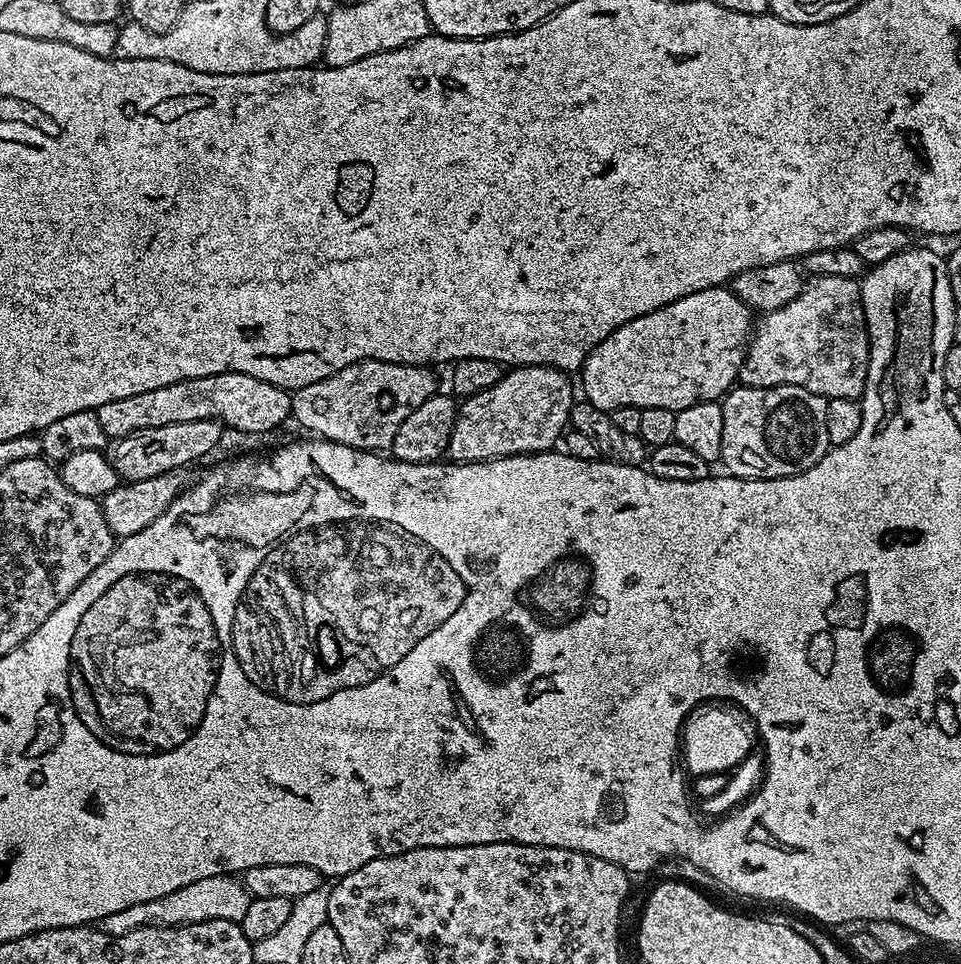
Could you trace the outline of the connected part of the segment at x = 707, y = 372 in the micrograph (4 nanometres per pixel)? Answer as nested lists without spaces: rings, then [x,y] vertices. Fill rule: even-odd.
[[[731,287],[707,288],[686,294],[686,298],[678,298],[650,314],[642,314],[618,326],[618,330],[598,342],[578,373],[584,387],[583,399],[603,412],[612,412],[622,406],[639,409],[662,406],[677,413],[697,402],[719,401],[739,381],[740,367],[744,365],[753,332],[754,313],[733,294]]]

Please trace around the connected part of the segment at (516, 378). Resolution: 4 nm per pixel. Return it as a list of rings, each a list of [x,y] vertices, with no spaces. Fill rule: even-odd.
[[[525,364],[505,371],[490,390],[467,397],[457,407],[447,459],[469,464],[555,449],[569,427],[572,414],[574,397],[568,380],[571,380],[569,373],[541,364]]]

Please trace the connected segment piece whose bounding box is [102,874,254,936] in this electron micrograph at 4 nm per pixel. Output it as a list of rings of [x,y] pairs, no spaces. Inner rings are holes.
[[[235,875],[198,878],[198,882],[190,882],[190,886],[182,886],[182,890],[174,890],[174,894],[154,898],[154,902],[138,902],[138,906],[126,906],[126,910],[118,910],[118,914],[110,914],[102,921],[102,931],[108,936],[121,936],[147,924],[163,924],[165,928],[173,928],[176,924],[193,924],[207,920],[238,922],[246,915],[246,909],[250,907],[253,899],[254,897],[246,890],[243,879]]]

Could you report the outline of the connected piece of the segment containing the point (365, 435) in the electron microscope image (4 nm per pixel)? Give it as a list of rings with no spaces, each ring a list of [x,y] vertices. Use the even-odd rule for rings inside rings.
[[[363,360],[337,374],[293,391],[292,415],[311,435],[354,446],[364,451],[391,449],[398,427],[426,400],[435,395],[435,372],[427,365]]]

